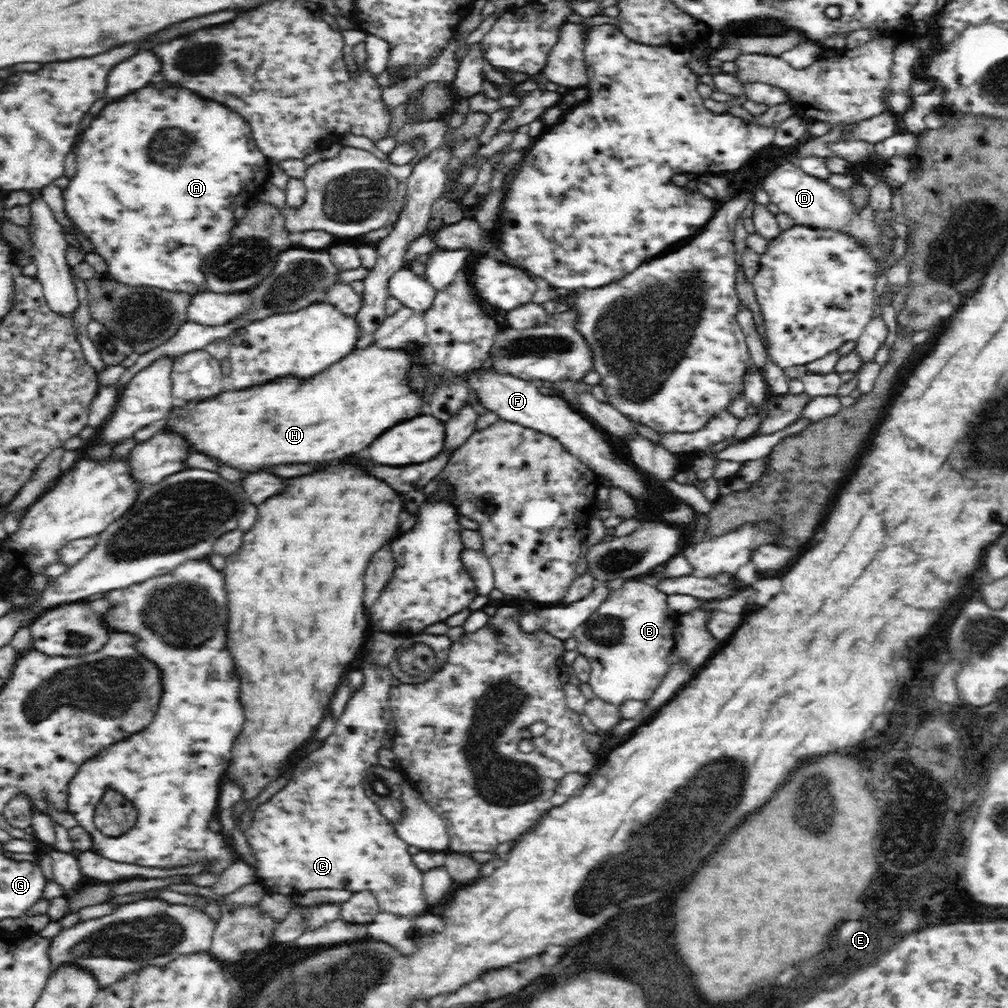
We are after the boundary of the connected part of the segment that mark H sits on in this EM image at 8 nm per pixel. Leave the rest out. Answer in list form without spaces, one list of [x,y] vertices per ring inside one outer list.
[[[374,345],[363,349],[356,347],[320,375],[306,380],[306,383],[288,376],[252,388],[224,392],[206,402],[176,403],[164,418],[162,430],[180,436],[188,448],[214,458],[218,464],[242,472],[260,472],[284,464],[338,460],[364,450],[376,436],[382,434],[382,430],[388,430],[390,426],[418,414],[422,398],[406,390],[404,382],[404,372],[410,358],[412,356],[405,351],[386,350]]]

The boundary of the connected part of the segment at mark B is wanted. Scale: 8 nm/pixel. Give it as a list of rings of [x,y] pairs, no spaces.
[[[626,580],[618,590],[612,591],[610,598],[606,598],[606,602],[602,602],[600,608],[597,608],[584,624],[573,630],[573,637],[578,642],[576,650],[590,660],[592,671],[587,683],[599,700],[615,707],[624,706],[630,700],[646,702],[660,686],[668,667],[674,663],[674,626],[681,616],[681,613],[668,606],[666,595],[650,580]]]

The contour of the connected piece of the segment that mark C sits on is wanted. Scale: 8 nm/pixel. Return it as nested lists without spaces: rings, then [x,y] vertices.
[[[368,636],[364,648],[366,648],[366,654],[364,654],[362,666],[360,666],[360,672],[362,672],[362,676],[364,676],[362,684],[351,693],[350,701],[346,704],[344,712],[340,714],[338,724],[334,727],[334,732],[332,732],[330,736],[327,736],[322,746],[318,747],[314,752],[310,752],[306,758],[302,758],[302,760],[294,766],[294,776],[292,776],[292,780],[288,780],[288,784],[286,784],[280,792],[276,792],[266,804],[262,804],[262,806],[254,812],[254,822],[252,822],[252,826],[248,826],[248,830],[244,832],[244,835],[248,843],[251,844],[252,849],[254,849],[254,855],[256,855],[256,879],[265,888],[267,894],[282,893],[294,896],[307,890],[318,890],[318,888],[336,888],[336,890],[350,890],[350,892],[353,893],[368,891],[375,896],[381,912],[388,912],[396,916],[421,915],[429,911],[426,910],[428,906],[426,895],[424,895],[425,872],[420,870],[420,868],[416,868],[414,858],[412,858],[412,854],[408,852],[410,845],[398,836],[398,831],[396,831],[396,827],[394,827],[395,823],[389,821],[380,812],[378,805],[363,792],[366,776],[369,775],[369,771],[373,766],[380,766],[378,752],[380,752],[380,748],[385,747],[384,741],[390,738],[388,724],[392,722],[392,711],[389,699],[391,688],[393,687],[392,680],[394,680],[393,672],[389,666],[379,665],[377,661],[374,660],[372,656],[374,638],[372,638],[372,636]]]

